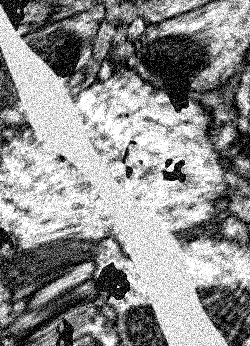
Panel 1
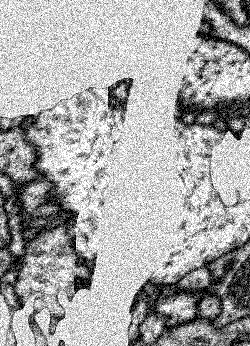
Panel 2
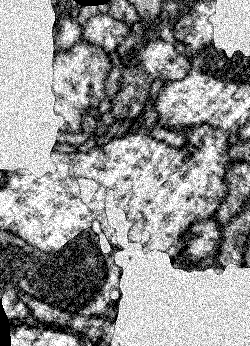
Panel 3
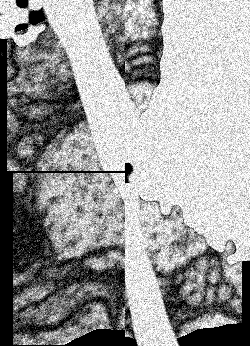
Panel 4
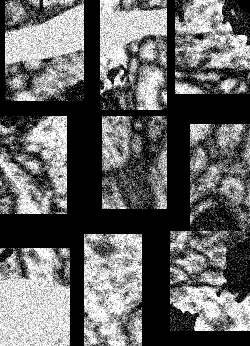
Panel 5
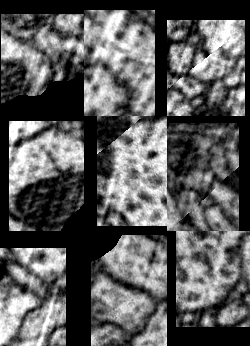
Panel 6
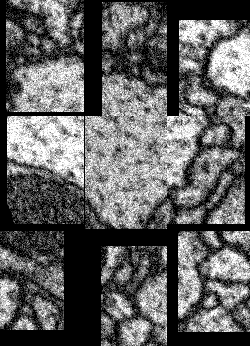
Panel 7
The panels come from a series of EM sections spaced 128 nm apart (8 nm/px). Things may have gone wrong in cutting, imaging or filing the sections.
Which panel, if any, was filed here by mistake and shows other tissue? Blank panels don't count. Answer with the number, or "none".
6

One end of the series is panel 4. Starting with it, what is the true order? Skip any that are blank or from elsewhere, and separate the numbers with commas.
4, 5, 1, 2, 3, 7

